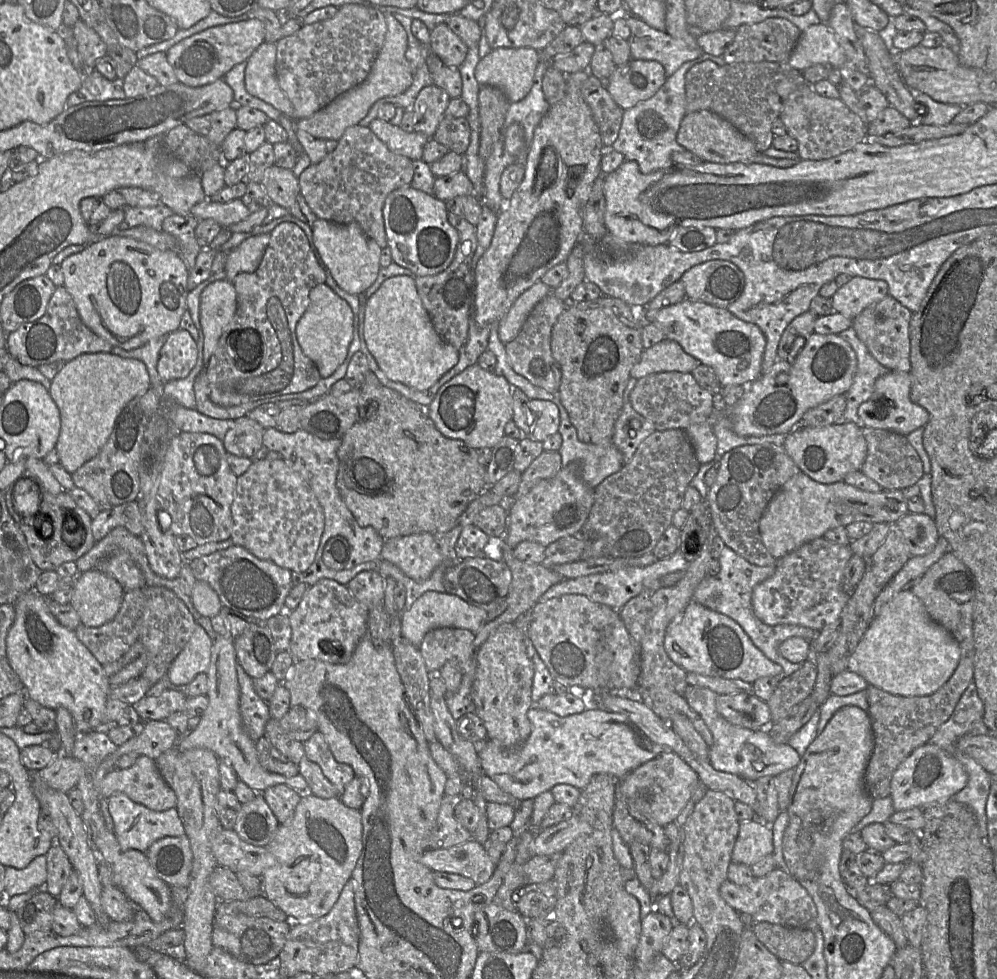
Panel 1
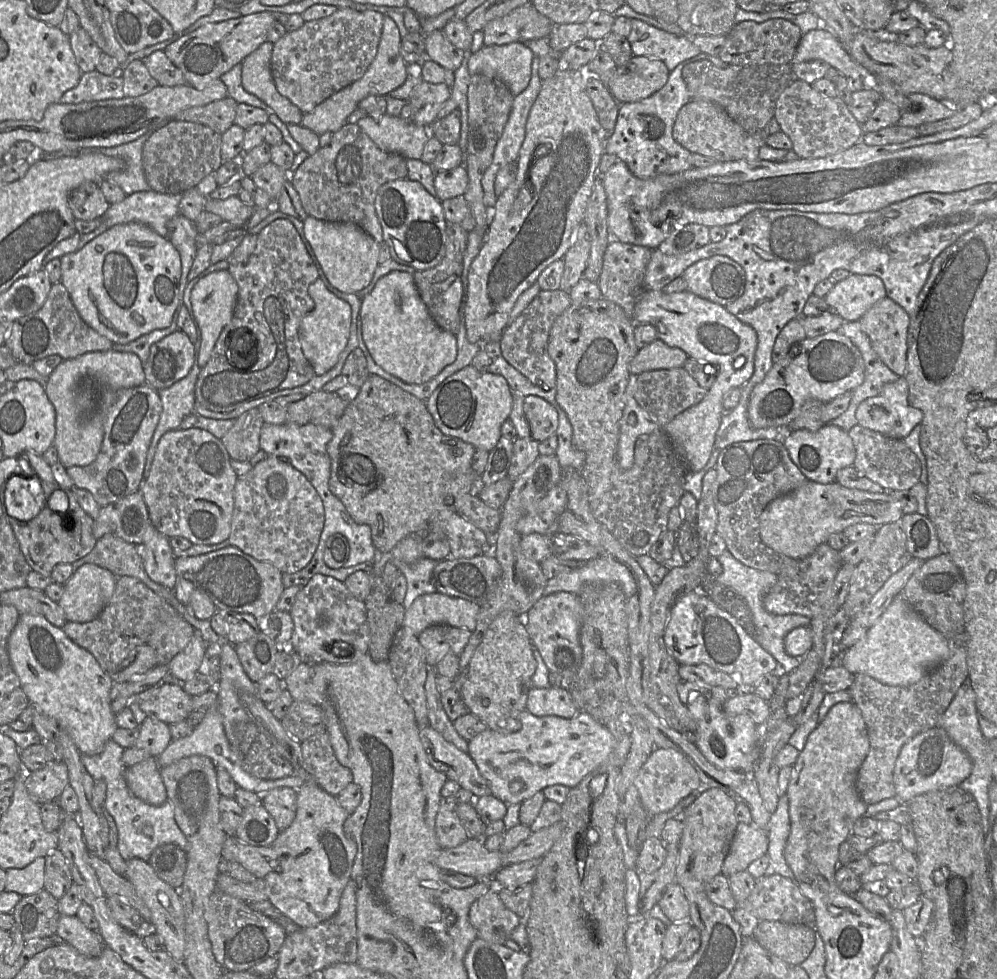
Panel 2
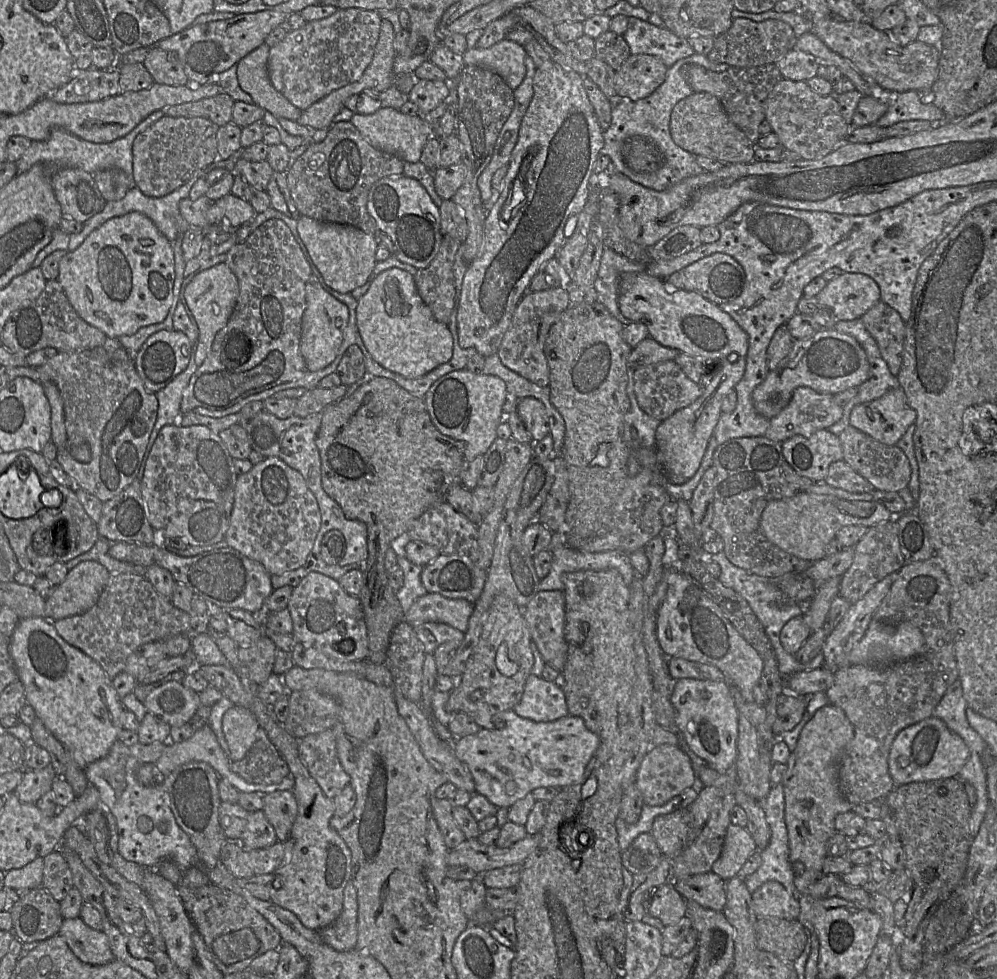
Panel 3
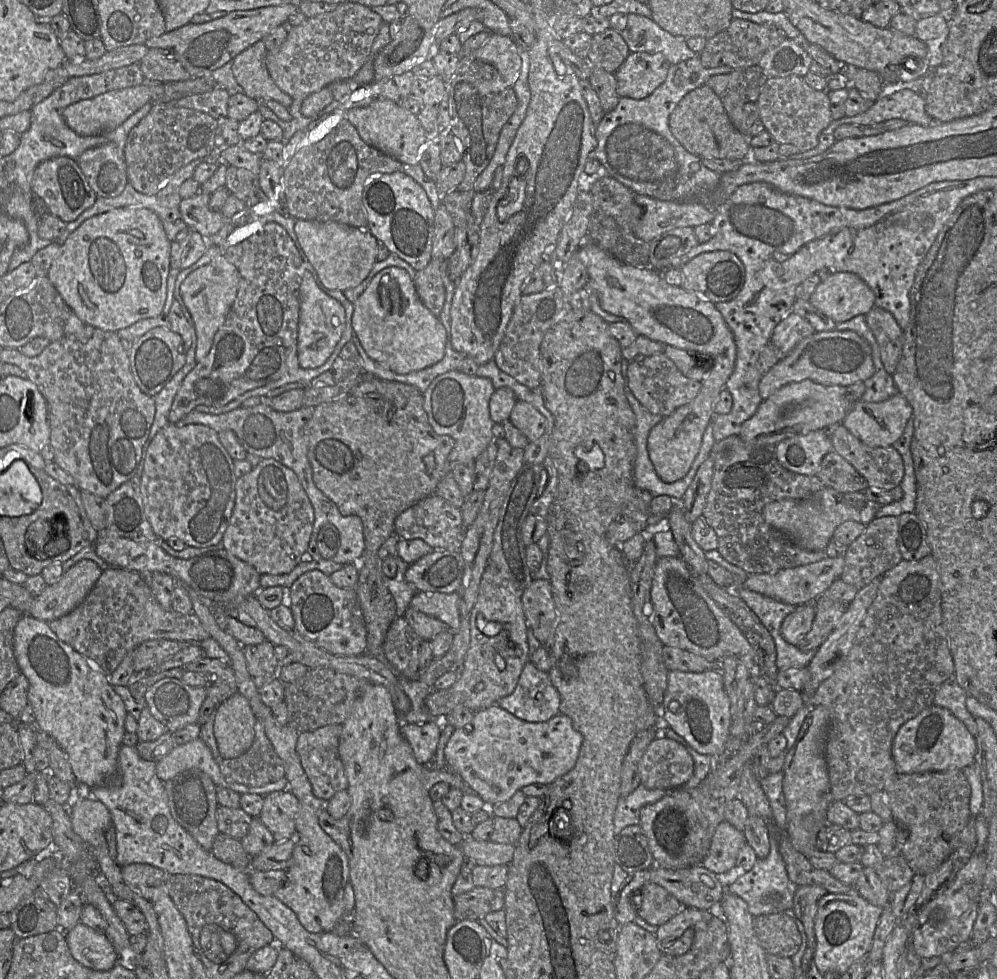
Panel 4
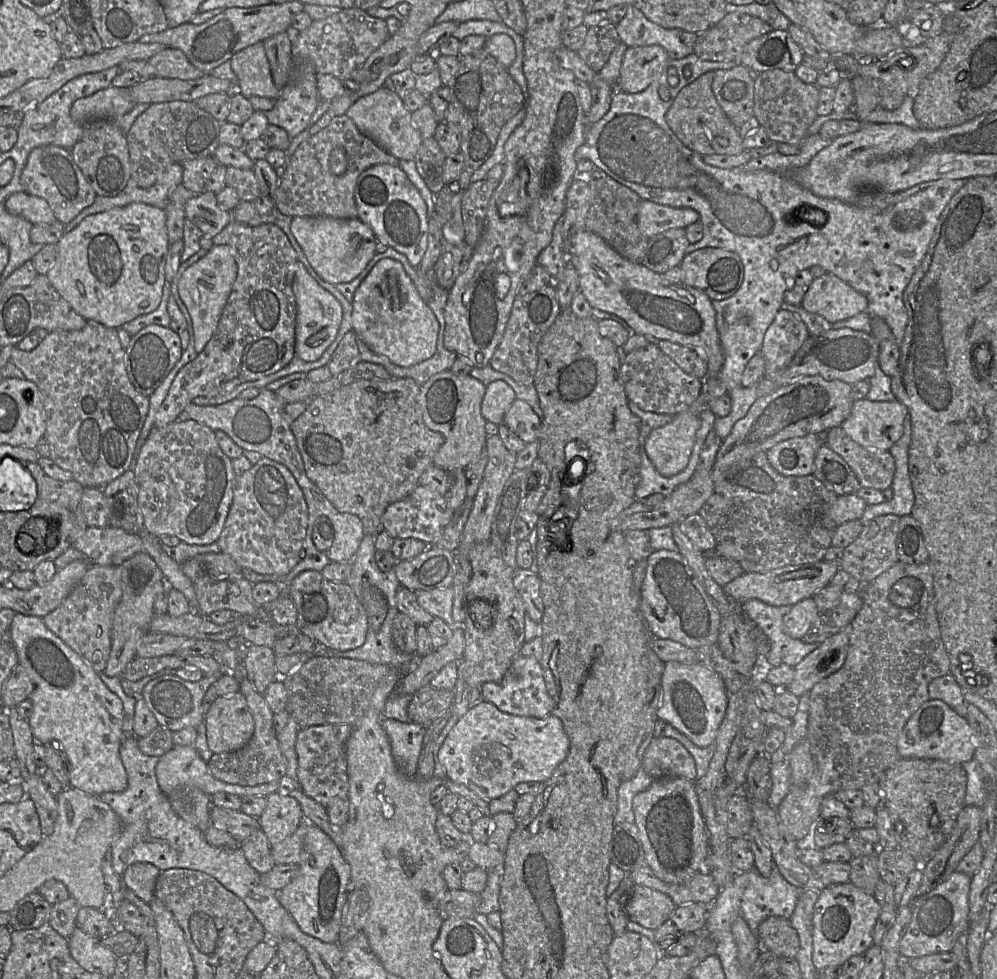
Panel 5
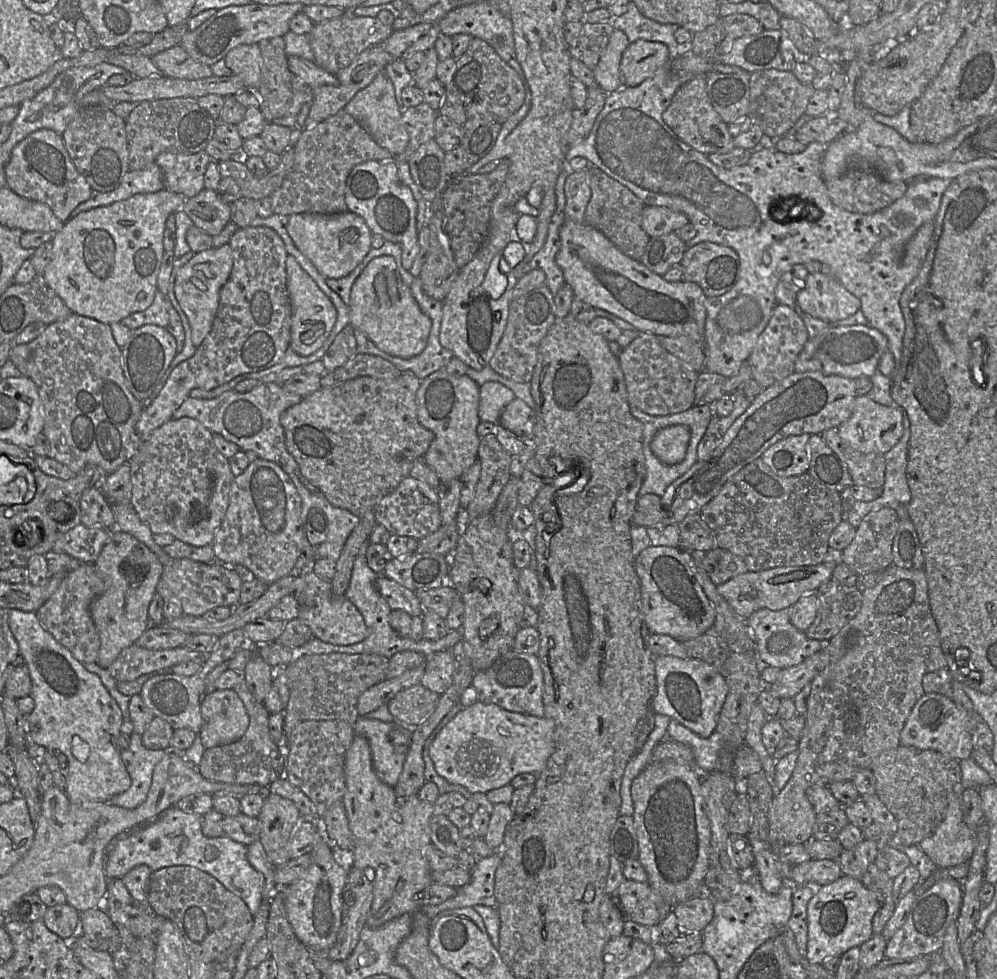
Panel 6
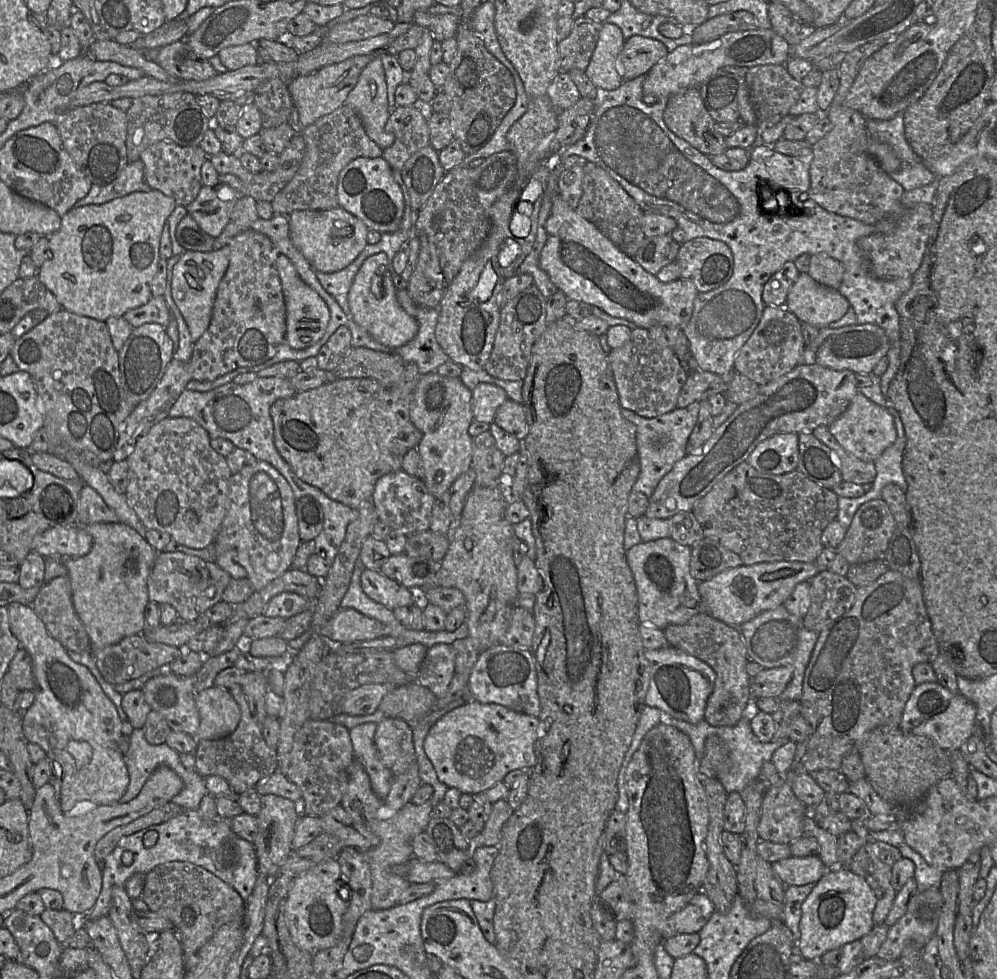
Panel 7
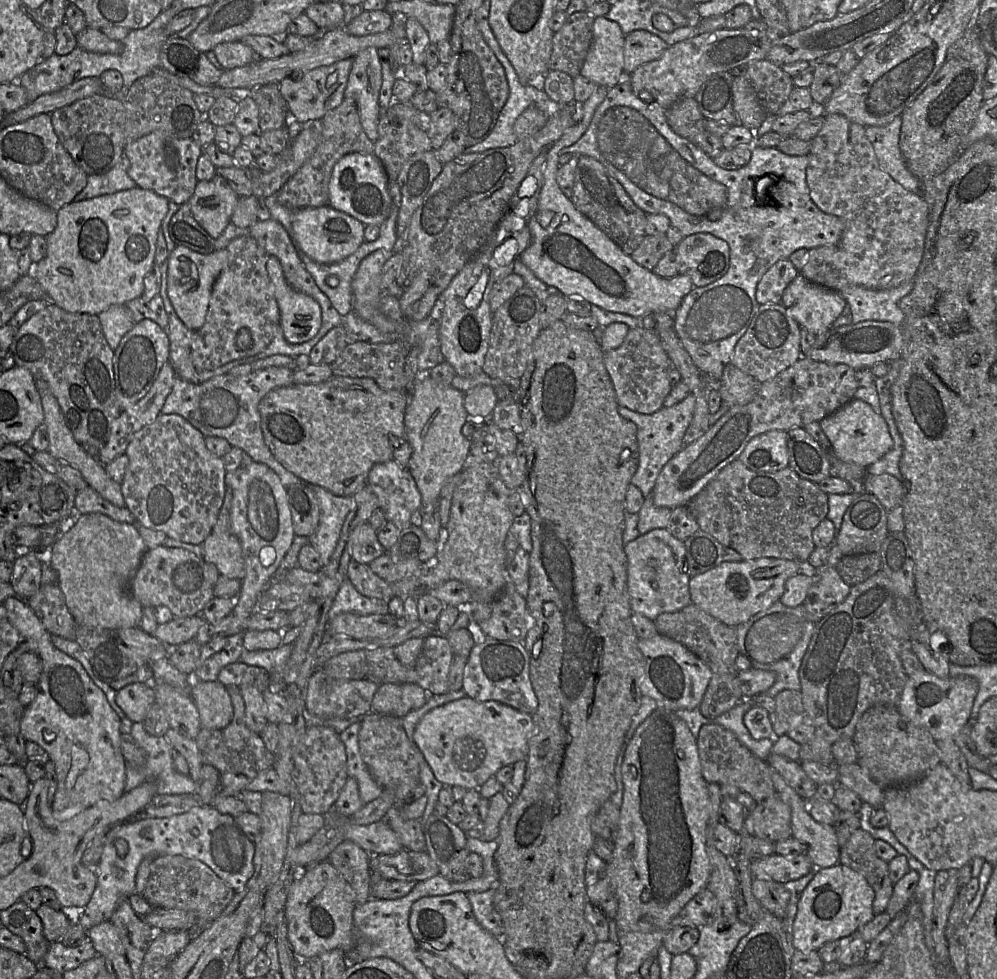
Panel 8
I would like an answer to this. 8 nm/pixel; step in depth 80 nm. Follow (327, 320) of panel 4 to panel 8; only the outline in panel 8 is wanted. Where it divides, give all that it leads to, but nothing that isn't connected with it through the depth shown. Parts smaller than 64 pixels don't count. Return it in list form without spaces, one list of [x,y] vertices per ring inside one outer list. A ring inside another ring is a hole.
[[[268,257],[266,269],[275,287],[285,338],[292,344],[311,340],[322,324],[320,304],[313,297],[288,284],[280,261],[276,257]]]

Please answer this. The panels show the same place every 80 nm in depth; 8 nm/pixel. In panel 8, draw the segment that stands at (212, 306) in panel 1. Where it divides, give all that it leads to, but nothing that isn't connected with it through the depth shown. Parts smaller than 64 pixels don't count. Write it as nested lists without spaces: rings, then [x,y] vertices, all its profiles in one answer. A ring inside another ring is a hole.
[[[176,246],[169,253],[167,294],[177,315],[189,329],[198,331],[204,325],[213,285],[226,266],[227,260],[226,248],[203,255],[183,246]]]

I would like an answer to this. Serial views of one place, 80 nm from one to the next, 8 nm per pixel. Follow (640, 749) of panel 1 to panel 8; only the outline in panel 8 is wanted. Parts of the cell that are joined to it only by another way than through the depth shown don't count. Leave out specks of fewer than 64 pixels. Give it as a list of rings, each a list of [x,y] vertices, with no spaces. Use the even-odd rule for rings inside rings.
[[[468,696],[448,702],[427,712],[417,724],[413,741],[423,753],[435,777],[444,786],[460,786],[466,790],[480,787],[504,766],[527,760],[528,739],[534,731],[532,715],[495,700],[476,701]]]

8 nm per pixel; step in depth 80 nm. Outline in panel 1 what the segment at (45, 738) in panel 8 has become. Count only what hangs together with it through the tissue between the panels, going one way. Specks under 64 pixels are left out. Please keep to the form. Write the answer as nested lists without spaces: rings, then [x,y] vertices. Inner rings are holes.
[[[35,590],[22,594],[14,603],[16,617],[6,638],[7,658],[19,676],[25,696],[44,707],[66,708],[72,715],[76,733],[109,727],[106,703],[112,686],[103,666],[77,638],[50,612],[46,597]]]

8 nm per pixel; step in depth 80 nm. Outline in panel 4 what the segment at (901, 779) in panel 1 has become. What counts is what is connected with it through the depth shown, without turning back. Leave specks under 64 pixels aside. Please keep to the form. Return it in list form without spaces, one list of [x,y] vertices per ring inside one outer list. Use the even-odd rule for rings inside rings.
[[[935,704],[905,723],[898,730],[892,743],[892,756],[897,773],[901,774],[963,770],[974,763],[976,750],[975,738],[965,725],[949,710]]]

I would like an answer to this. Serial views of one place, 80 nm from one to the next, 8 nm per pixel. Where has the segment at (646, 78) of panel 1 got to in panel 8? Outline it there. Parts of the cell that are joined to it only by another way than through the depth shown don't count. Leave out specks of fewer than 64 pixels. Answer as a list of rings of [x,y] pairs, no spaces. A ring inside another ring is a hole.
[[[635,30],[625,35],[623,69],[626,75],[639,66],[660,58],[668,44],[660,37],[645,31]]]

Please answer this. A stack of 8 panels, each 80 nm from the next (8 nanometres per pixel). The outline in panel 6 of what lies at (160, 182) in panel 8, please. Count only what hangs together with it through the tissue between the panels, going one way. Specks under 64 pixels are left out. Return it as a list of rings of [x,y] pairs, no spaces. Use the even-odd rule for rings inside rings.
[[[205,151],[196,154],[163,152],[155,159],[155,164],[163,175],[163,190],[190,199],[204,189],[204,175],[211,161]]]

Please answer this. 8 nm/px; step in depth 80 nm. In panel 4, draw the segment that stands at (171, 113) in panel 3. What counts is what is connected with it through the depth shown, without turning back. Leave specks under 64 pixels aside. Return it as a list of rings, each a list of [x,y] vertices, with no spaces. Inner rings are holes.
[[[215,87],[209,92],[183,97],[166,104],[186,107],[207,114],[217,121],[222,121],[228,119],[230,96],[225,89]]]

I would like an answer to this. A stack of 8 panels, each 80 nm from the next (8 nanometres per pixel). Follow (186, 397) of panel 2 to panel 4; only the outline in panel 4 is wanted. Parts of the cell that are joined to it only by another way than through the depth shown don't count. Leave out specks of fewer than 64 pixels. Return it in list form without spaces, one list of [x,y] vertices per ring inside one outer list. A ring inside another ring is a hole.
[[[193,331],[191,334],[192,345],[186,352],[186,361],[184,366],[174,375],[170,382],[156,395],[154,396],[156,413],[153,424],[150,429],[148,439],[143,446],[142,460],[146,450],[156,436],[158,431],[169,424],[168,415],[171,409],[173,400],[179,390],[185,376],[195,367],[196,365],[196,333]]]

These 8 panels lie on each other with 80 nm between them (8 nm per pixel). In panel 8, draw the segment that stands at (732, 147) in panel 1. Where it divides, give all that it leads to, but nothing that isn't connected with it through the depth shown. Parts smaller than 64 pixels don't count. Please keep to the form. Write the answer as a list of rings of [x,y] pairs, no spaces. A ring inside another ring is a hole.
[[[694,97],[682,98],[673,103],[666,110],[666,120],[677,135],[689,140],[712,159],[724,149],[721,137],[705,129],[705,118]]]

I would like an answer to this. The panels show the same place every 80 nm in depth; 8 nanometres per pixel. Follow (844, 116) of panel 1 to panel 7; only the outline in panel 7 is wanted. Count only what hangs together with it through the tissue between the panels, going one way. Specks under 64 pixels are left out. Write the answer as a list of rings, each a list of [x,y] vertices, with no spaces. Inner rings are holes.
[[[785,65],[748,68],[745,81],[758,130],[770,127],[787,116],[805,88],[801,81],[789,74]]]

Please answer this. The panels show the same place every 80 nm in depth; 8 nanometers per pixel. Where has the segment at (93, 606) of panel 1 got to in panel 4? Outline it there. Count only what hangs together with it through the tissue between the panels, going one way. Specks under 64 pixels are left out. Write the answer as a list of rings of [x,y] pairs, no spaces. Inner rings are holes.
[[[80,560],[65,571],[58,582],[35,596],[27,614],[51,622],[70,613],[89,594],[102,572],[94,561]]]

